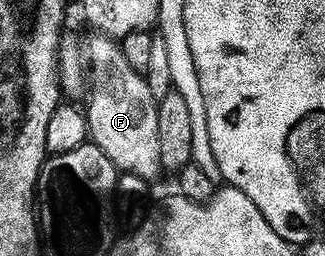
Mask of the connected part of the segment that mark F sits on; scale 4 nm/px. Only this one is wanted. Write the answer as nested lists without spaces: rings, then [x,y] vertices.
[[[92,35],[82,45],[82,55],[86,60],[90,75],[96,78],[97,85],[92,89],[92,98],[86,108],[88,134],[91,144],[96,145],[116,164],[117,170],[140,176],[147,183],[154,182],[162,173],[160,168],[160,152],[158,151],[158,115],[157,101],[152,98],[148,80],[144,74],[134,71],[130,63],[126,63],[126,55],[122,55],[119,44],[113,38],[103,35]]]

